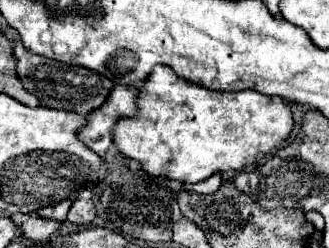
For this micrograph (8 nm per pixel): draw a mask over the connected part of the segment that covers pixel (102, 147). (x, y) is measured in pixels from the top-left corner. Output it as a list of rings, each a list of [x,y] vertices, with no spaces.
[[[115,85],[105,103],[87,115],[87,125],[81,129],[81,141],[105,157],[107,147],[113,143],[113,127],[121,117],[137,115],[137,87]]]

